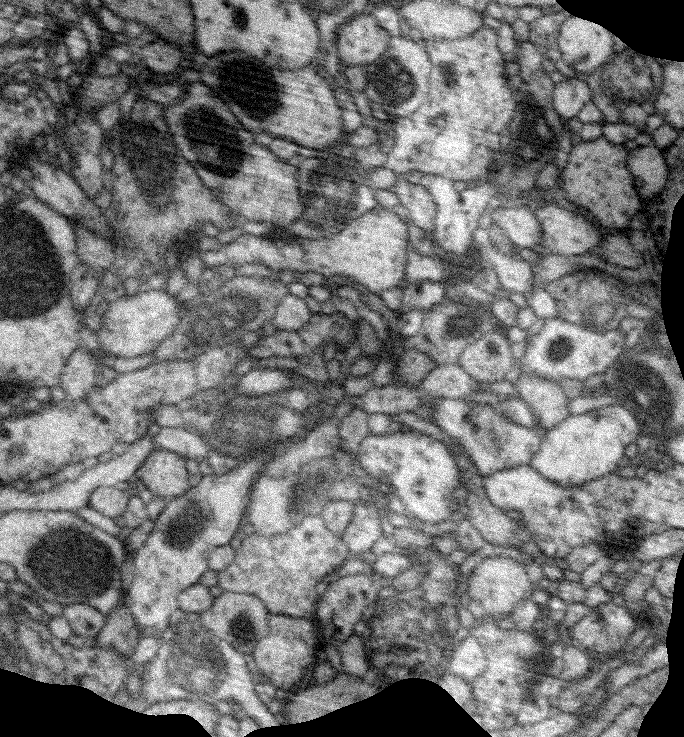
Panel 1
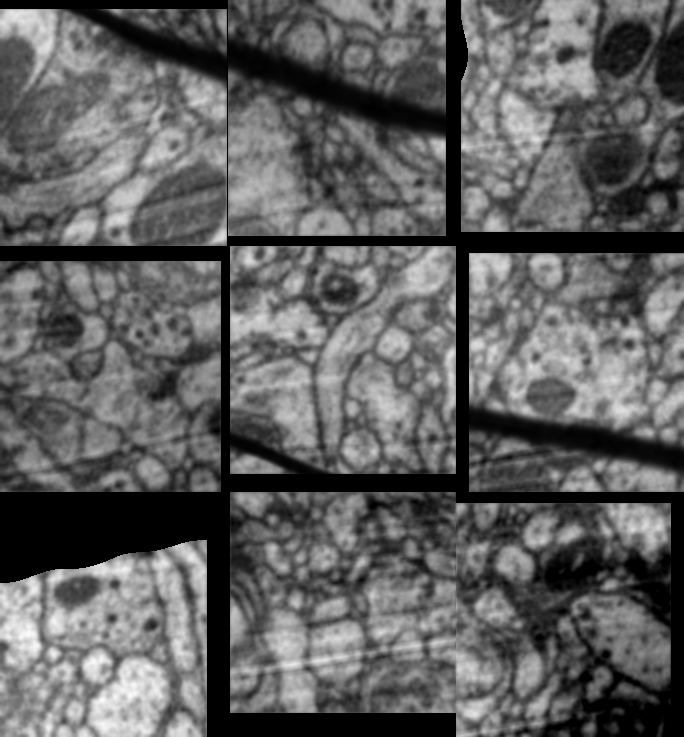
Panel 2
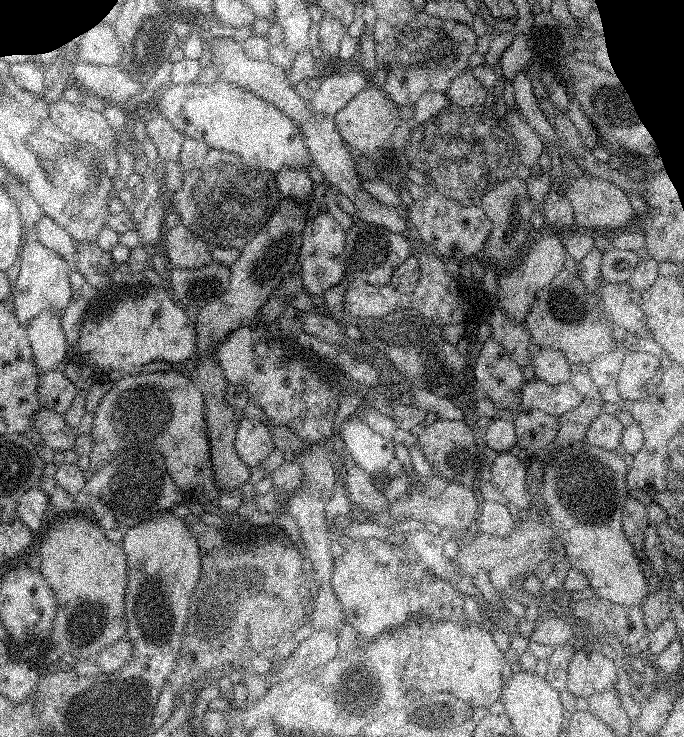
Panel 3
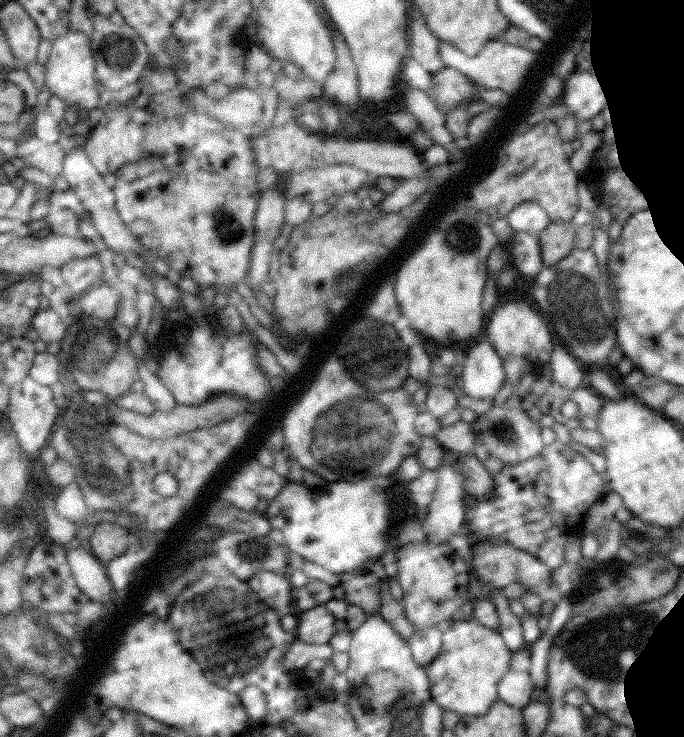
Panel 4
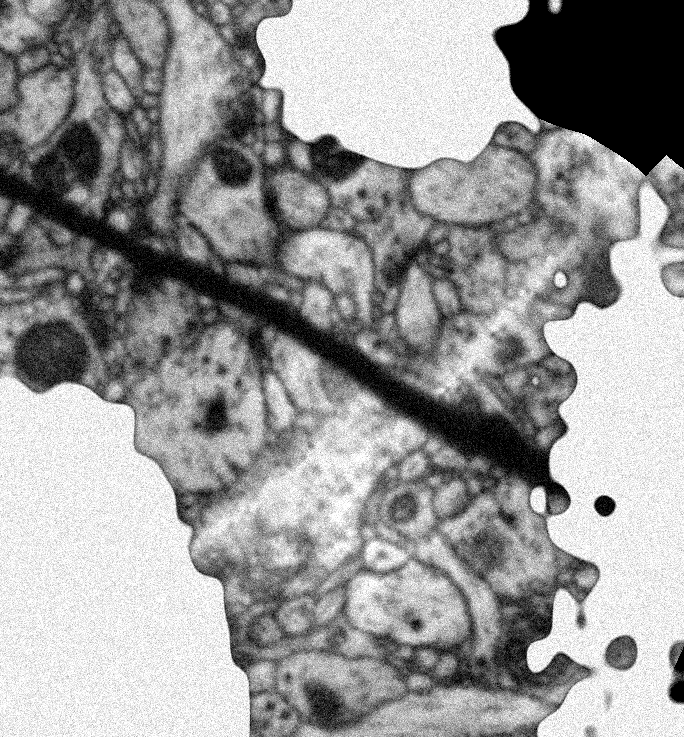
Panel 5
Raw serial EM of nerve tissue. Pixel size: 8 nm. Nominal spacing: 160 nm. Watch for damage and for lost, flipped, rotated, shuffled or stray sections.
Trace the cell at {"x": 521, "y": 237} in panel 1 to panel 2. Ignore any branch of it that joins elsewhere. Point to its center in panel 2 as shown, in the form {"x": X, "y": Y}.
{"x": 661, "y": 304}

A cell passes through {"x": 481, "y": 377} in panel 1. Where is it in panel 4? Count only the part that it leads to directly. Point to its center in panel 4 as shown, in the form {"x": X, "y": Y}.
{"x": 273, "y": 589}

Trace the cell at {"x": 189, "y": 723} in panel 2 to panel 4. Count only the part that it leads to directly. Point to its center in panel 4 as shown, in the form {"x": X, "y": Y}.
{"x": 435, "y": 580}

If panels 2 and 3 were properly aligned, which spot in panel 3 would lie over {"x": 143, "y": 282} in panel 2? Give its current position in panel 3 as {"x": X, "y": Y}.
{"x": 435, "y": 183}

